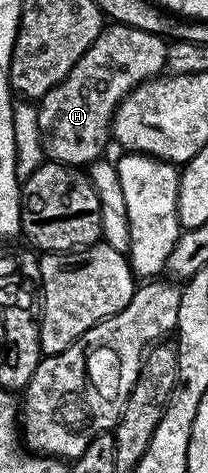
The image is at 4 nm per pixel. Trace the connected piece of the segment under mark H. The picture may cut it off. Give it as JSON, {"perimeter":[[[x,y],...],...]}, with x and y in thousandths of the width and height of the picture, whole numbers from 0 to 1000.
{"perimeter":[[[529,49],[490,63],[490,72],[365,125],[365,142],[327,150],[327,159],[231,201],[212,201],[178,216],[183,258],[202,288],[202,321],[245,340],[279,340],[298,349],[361,353],[428,353],[438,345],[476,338],[510,315],[510,304],[538,298],[538,266],[548,239],[572,218],[697,171],[764,161],[798,142],[803,89],[764,72],[673,66],[630,53]]]}

